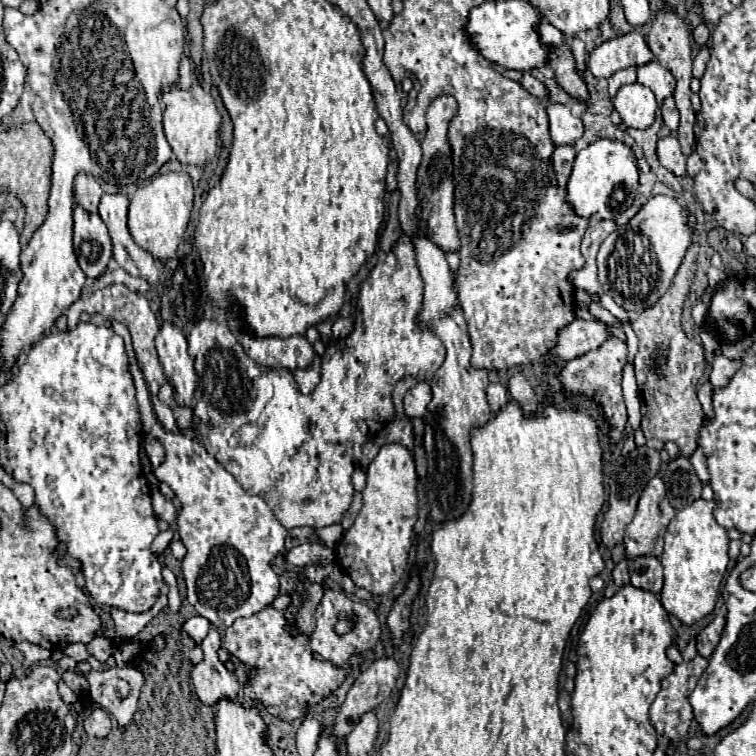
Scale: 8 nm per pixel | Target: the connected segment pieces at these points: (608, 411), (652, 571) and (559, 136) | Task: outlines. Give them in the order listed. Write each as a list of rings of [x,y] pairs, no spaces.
[[[611,336],[607,338],[607,342],[603,342],[597,348],[597,352],[587,352],[581,358],[567,362],[567,366],[561,370],[561,376],[559,376],[565,390],[595,396],[595,400],[605,410],[605,416],[611,424],[611,438],[615,442],[625,436],[625,424],[627,424],[627,410],[625,410],[623,394],[621,394],[621,368],[625,360],[627,360],[627,344]]]
[[[639,556],[629,560],[629,576],[635,588],[649,590],[653,594],[659,594],[663,588],[663,566],[655,556]]]
[[[549,104],[547,106],[549,116],[549,132],[555,146],[573,144],[583,136],[583,120],[575,116],[567,106],[563,104]]]

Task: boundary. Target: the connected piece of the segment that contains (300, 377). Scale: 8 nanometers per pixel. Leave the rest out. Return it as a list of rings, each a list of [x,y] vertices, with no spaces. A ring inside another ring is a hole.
[[[315,354],[315,358],[313,358],[313,362],[307,366],[307,368],[297,368],[295,372],[293,372],[293,376],[295,376],[295,382],[297,382],[297,386],[299,386],[299,390],[303,392],[303,394],[309,394],[315,386],[317,386],[317,382],[319,382],[319,368],[321,368],[321,360],[319,360],[319,356]]]

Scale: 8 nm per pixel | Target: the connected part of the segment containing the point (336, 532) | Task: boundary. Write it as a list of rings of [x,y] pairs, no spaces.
[[[333,524],[333,526],[327,526],[327,528],[319,528],[317,530],[317,536],[325,542],[325,544],[329,544],[331,548],[335,546],[335,544],[339,544],[341,542],[341,526],[339,524]]]

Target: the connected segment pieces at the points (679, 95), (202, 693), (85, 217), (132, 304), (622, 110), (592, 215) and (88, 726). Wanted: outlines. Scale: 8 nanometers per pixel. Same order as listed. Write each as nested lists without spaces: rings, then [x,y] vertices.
[[[663,6],[655,20],[653,20],[653,26],[651,26],[651,32],[649,32],[649,48],[651,52],[657,56],[659,64],[665,66],[667,70],[671,70],[671,74],[675,76],[677,80],[677,86],[675,86],[675,92],[673,92],[673,98],[677,102],[677,110],[681,114],[681,126],[677,130],[677,138],[681,142],[681,150],[683,154],[689,154],[691,150],[691,144],[695,140],[695,134],[693,134],[693,124],[695,124],[695,112],[693,112],[693,106],[691,106],[691,90],[689,90],[689,82],[691,82],[691,32],[687,28],[687,24],[683,22],[683,18],[671,8],[671,6]]]
[[[215,628],[209,630],[207,638],[201,642],[203,662],[195,664],[191,678],[195,692],[203,704],[215,706],[217,698],[237,698],[239,682],[235,672],[227,670],[225,664],[217,658],[217,650],[221,648],[221,638]]]
[[[75,206],[73,220],[73,246],[79,266],[87,278],[99,278],[107,270],[109,260],[113,258],[113,244],[107,226],[105,222],[101,222],[99,214],[89,214],[81,210],[81,206]]]
[[[115,284],[115,286],[111,286],[111,290],[113,290],[113,302],[115,302],[115,314],[113,314],[113,318],[129,328],[131,338],[133,338],[135,356],[137,356],[137,362],[139,362],[139,368],[141,368],[141,372],[143,372],[143,376],[145,376],[145,380],[147,380],[147,384],[149,384],[149,392],[151,392],[153,396],[157,396],[161,384],[165,382],[163,368],[161,368],[161,364],[159,364],[157,350],[155,350],[155,346],[153,346],[153,338],[155,338],[155,334],[157,334],[157,330],[159,330],[159,322],[157,322],[155,314],[151,312],[149,302],[147,302],[145,296],[139,296],[139,294],[131,292],[131,290],[129,290],[127,286],[123,286],[123,284]]]
[[[639,82],[621,86],[617,96],[613,98],[613,106],[627,128],[649,128],[659,108],[651,88]]]
[[[599,138],[597,142],[577,152],[573,172],[567,182],[567,198],[579,216],[589,220],[603,220],[617,218],[621,212],[625,212],[633,204],[637,188],[639,168],[633,150],[619,140]]]
[[[95,708],[93,712],[89,712],[89,714],[83,718],[83,730],[85,730],[89,736],[97,736],[97,738],[107,736],[109,730],[111,730],[111,720],[109,720],[107,712],[101,710],[101,708]]]

